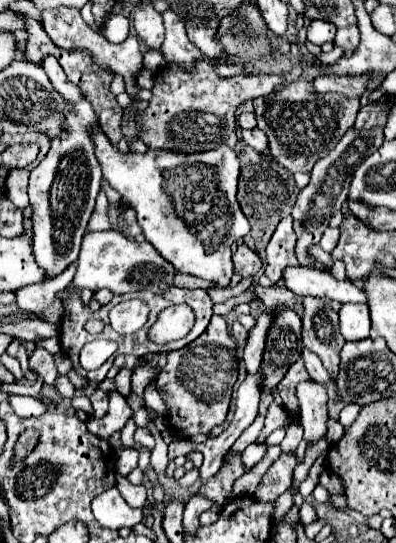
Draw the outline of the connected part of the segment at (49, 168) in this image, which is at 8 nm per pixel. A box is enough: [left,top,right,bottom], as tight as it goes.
[29,55,101,277]

